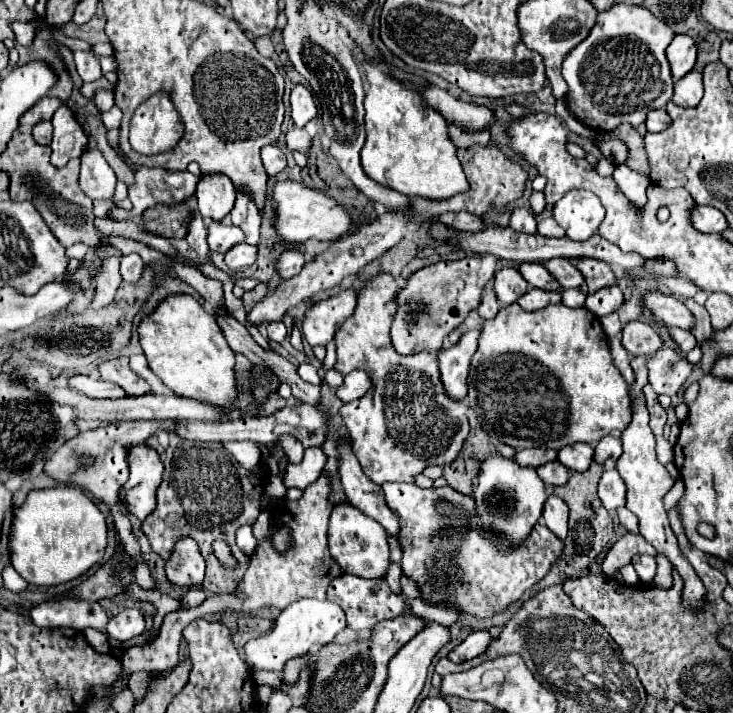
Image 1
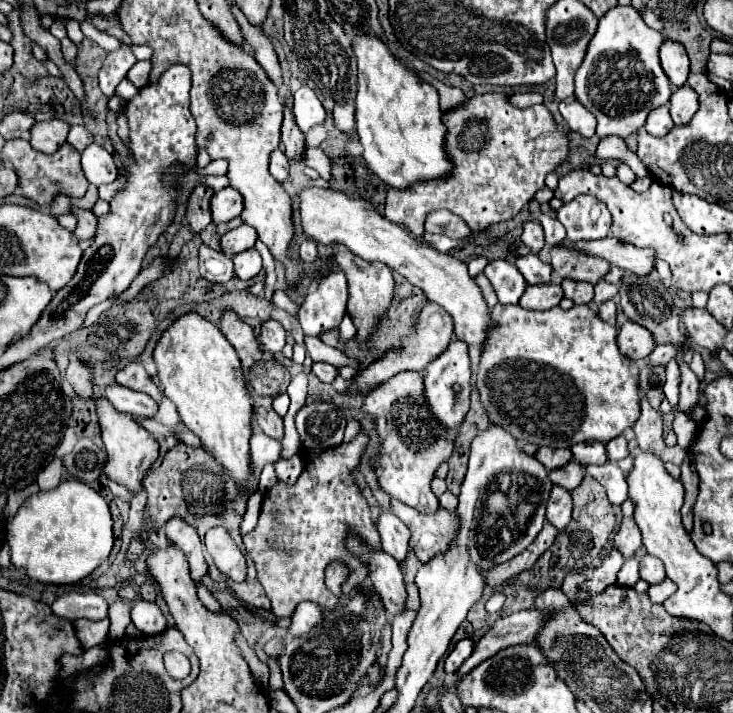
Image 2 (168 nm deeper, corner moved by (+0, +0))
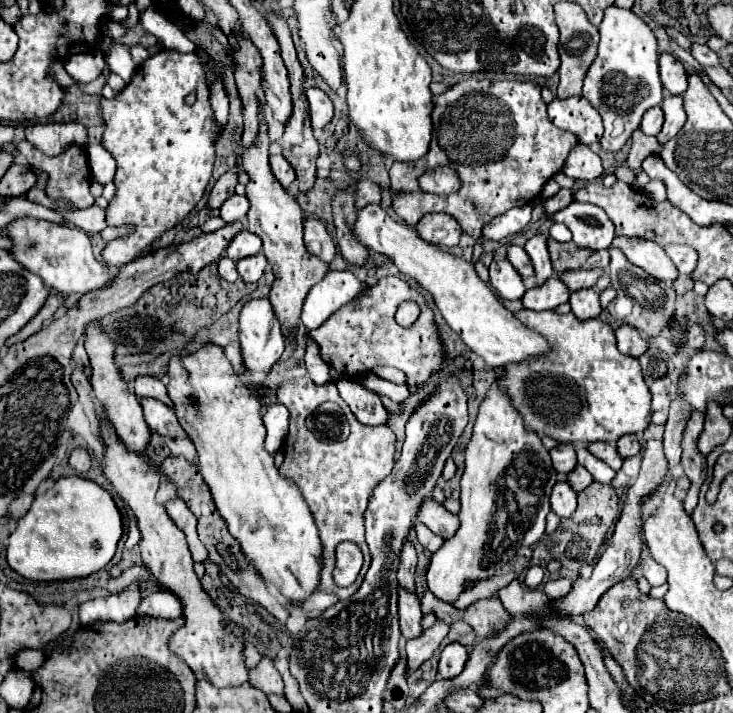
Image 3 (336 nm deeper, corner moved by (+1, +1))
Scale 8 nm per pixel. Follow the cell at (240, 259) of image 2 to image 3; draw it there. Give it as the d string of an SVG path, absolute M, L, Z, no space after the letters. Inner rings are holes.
M256 254L256 256L248 256L244 260L238 260L236 262L236 268L238 268L238 274L242 276L244 282L258 282L262 276L264 276L264 268L266 268L266 258L264 254Z

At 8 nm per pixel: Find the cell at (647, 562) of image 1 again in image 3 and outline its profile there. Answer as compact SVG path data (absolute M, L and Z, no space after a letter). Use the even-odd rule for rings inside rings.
M646 556L646 558L640 560L640 570L642 570L642 576L650 582L650 586L662 586L666 582L666 570L664 570L664 566L660 566L650 556Z

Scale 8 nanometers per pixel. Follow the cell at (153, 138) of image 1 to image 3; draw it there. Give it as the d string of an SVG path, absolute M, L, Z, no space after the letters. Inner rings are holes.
M160 50L148 60L144 60L130 84L126 84L114 98L100 96L100 108L106 122L104 134L100 144L116 158L118 170L116 170L116 196L108 204L108 224L110 226L124 226L134 224L136 232L132 232L126 238L110 242L102 256L106 260L108 268L120 268L134 258L140 256L140 252L162 236L164 230L174 228L184 216L200 202L200 198L206 192L206 186L212 178L212 166L216 160L216 140L222 132L222 126L214 118L214 110L210 106L208 98L208 80L206 70L196 52L182 54L176 50ZM198 90L198 98L194 106L186 106L184 98L190 92Z

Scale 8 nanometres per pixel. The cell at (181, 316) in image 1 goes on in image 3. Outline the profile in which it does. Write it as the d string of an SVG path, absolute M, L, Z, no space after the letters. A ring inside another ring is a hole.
M206 344L192 356L172 358L168 364L168 394L174 402L176 416L198 450L198 466L204 482L210 488L216 510L228 524L228 532L238 540L246 560L260 572L266 584L272 584L292 602L308 600L320 582L322 542L312 518L312 512L294 482L278 472L274 458L264 446L266 426L262 422L262 404L242 386L238 372L232 368L220 346Z

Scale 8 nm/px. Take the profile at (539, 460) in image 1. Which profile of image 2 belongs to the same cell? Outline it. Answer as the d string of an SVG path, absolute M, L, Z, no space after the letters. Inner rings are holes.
M539 447L535 453L537 461L545 469L557 469L571 461L571 449L551 449L551 447Z

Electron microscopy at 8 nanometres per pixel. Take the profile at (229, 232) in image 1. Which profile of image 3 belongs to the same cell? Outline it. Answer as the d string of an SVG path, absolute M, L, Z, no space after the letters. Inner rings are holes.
M242 230L240 234L236 234L236 238L230 242L228 250L226 250L226 256L234 262L246 258L246 256L254 256L262 250L262 242L256 234L248 232L248 230Z

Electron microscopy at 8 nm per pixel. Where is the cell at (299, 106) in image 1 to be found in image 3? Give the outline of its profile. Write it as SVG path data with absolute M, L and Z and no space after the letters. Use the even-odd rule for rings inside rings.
M320 88L306 90L308 104L310 104L310 118L314 128L324 128L332 120L332 100Z

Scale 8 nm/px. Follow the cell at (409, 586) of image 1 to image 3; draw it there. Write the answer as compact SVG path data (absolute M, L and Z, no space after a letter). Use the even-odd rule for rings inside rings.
M496 380L490 390L486 392L484 402L480 404L472 440L466 446L466 470L462 474L462 494L460 504L462 510L458 514L460 528L454 534L454 538L446 540L438 552L434 552L430 568L428 568L428 588L444 602L454 602L464 592L466 580L484 580L494 576L498 570L502 570L510 558L522 548L532 546L540 540L546 526L546 514L550 512L550 492L556 484L556 470L552 466L550 454L544 448L540 436L534 430L528 430L524 426L524 420L520 418L520 412L514 410L508 392L500 386Z

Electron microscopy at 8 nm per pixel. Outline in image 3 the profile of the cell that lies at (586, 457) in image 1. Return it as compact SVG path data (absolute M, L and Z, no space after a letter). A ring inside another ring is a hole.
M592 442L588 448L590 448L590 452L594 456L598 456L600 460L604 460L610 468L614 468L614 470L620 470L622 468L624 458L618 454L618 450L616 450L614 444L608 444L608 442Z

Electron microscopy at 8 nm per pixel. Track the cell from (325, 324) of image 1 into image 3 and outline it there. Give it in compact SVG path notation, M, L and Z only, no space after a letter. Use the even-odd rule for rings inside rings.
M350 270L328 272L326 278L308 292L302 308L302 324L308 330L322 326L340 306L358 296L360 286L362 282Z

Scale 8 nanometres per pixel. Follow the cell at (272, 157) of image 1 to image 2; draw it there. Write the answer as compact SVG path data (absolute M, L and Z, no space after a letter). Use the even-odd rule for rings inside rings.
M279 149L271 151L271 155L269 155L269 171L271 171L271 175L279 183L285 181L287 175L289 175L289 161L287 161L287 157Z

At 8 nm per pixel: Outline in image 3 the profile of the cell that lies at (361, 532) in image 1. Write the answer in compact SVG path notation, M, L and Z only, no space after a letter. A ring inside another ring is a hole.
M400 590L400 630L402 634L410 638L422 636L422 610L420 610L420 600L416 594L408 594L406 590Z

